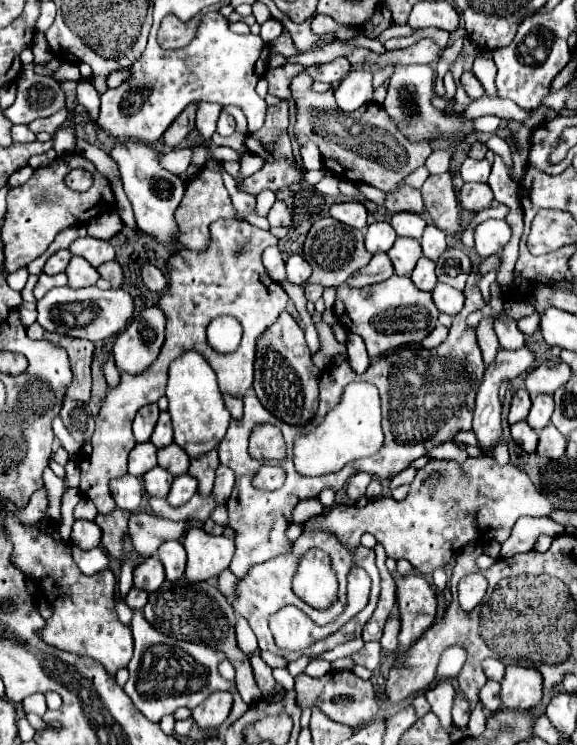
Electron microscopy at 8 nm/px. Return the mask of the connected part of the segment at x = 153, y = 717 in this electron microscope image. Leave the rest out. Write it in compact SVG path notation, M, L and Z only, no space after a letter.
M133 609L129 627L135 639L135 653L127 665L129 681L125 683L123 691L149 721L159 723L163 715L171 715L179 707L195 709L201 701L205 701L205 697L209 697L209 693L233 687L217 671L217 665L225 659L223 653L197 643L173 641L173 637L153 629L153 625L149 625L149 621L143 617L141 609Z

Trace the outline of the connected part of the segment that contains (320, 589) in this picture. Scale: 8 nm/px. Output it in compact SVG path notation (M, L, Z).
M315 549L315 555L303 555L293 575L293 591L311 607L325 609L335 601L337 577L329 557Z

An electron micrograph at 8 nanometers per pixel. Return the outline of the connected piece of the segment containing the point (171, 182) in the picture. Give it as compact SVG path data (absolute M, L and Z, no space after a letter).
M115 141L109 157L119 165L119 173L121 173L121 181L123 181L123 189L133 205L133 213L135 213L135 221L137 227L149 235L153 235L159 243L163 245L177 245L175 241L175 221L173 221L173 213L179 207L181 199L183 199L183 191L185 191L185 183L183 179L171 175L167 169L161 167L159 159L161 153L151 147L145 145L141 141Z

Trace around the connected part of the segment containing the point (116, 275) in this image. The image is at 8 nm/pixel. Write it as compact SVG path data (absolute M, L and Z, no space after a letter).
M109 261L105 265L99 265L97 271L99 271L99 275L103 279L107 279L111 283L111 287L117 289L117 287L123 285L123 269L121 269L121 265L117 261Z

